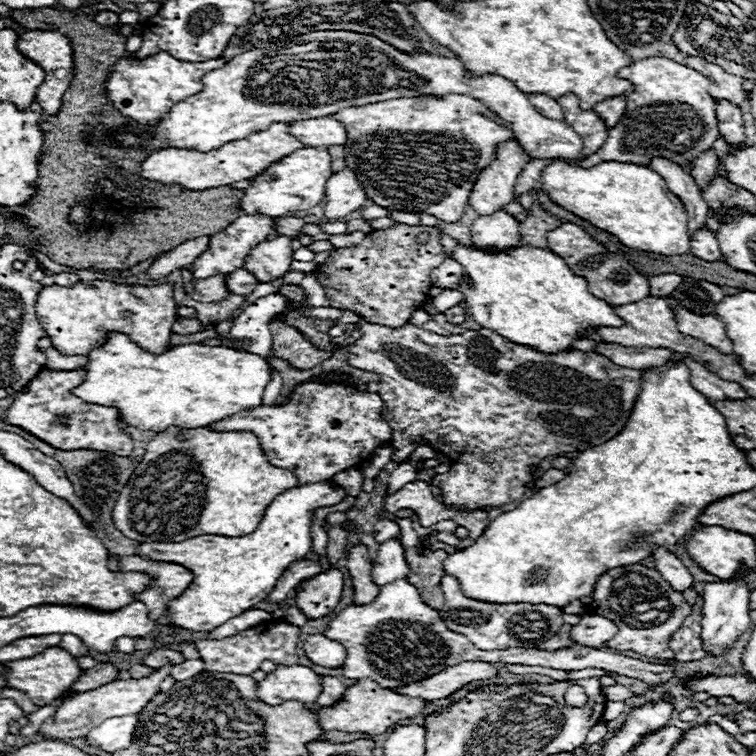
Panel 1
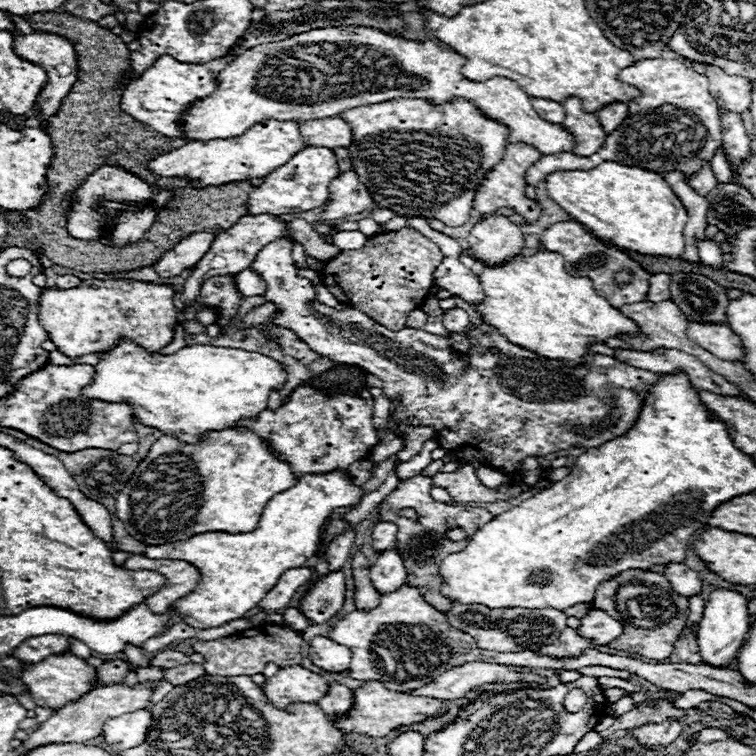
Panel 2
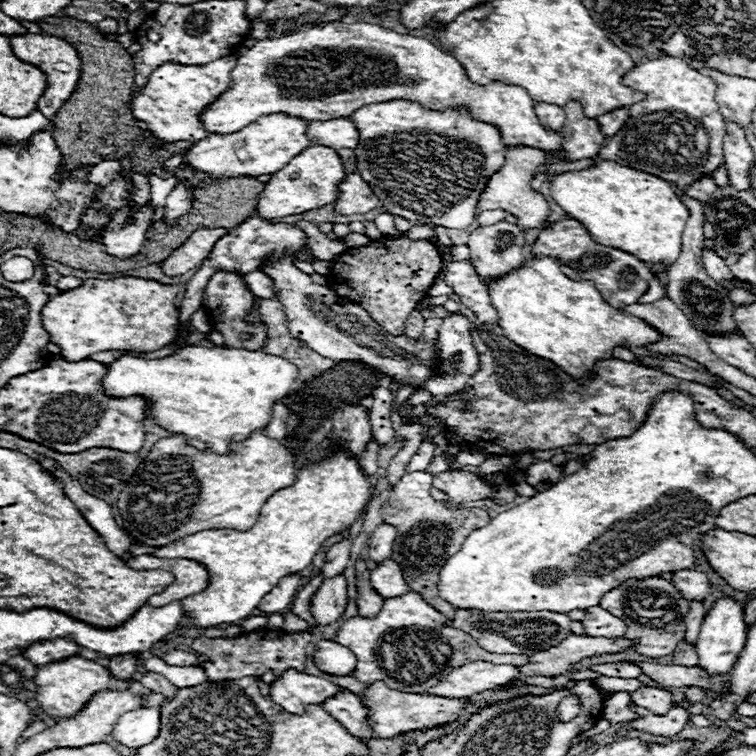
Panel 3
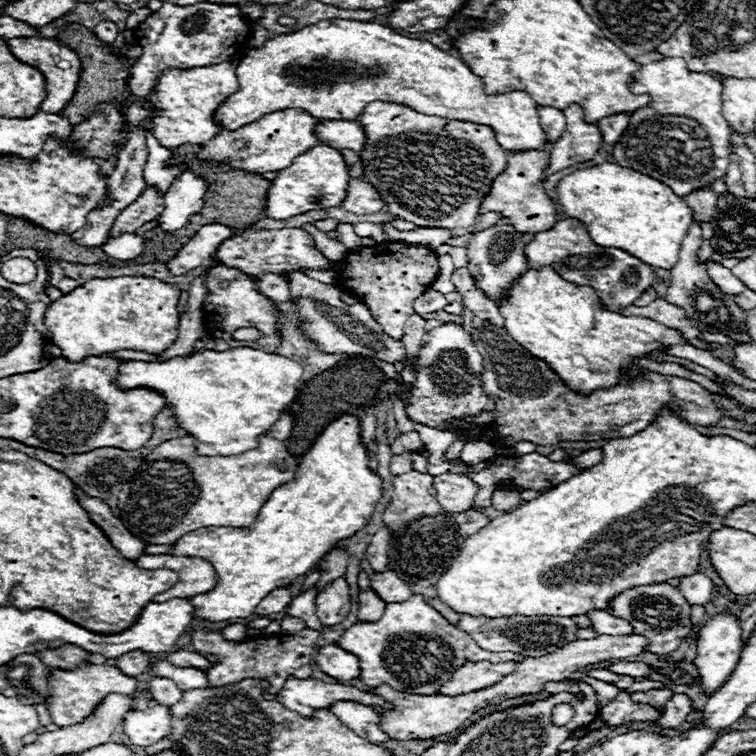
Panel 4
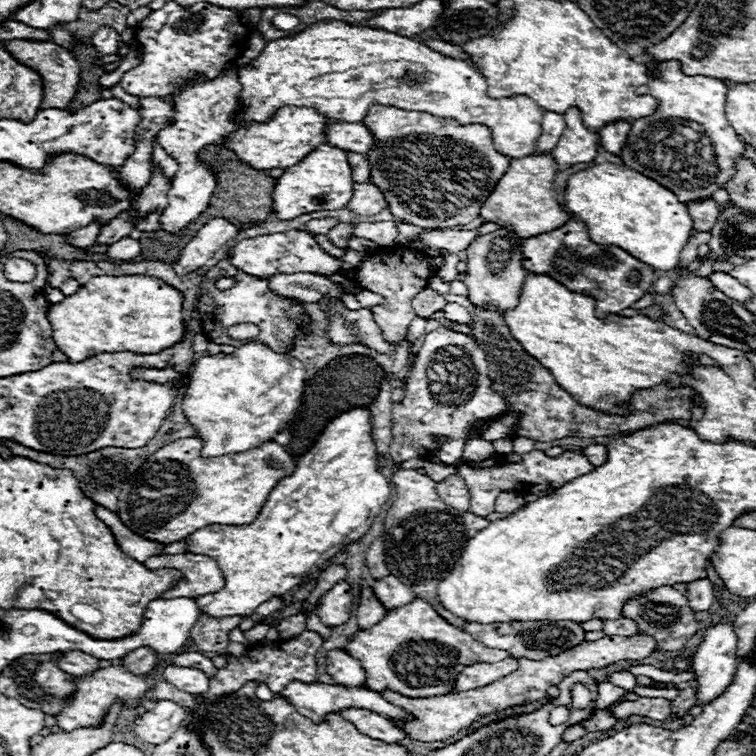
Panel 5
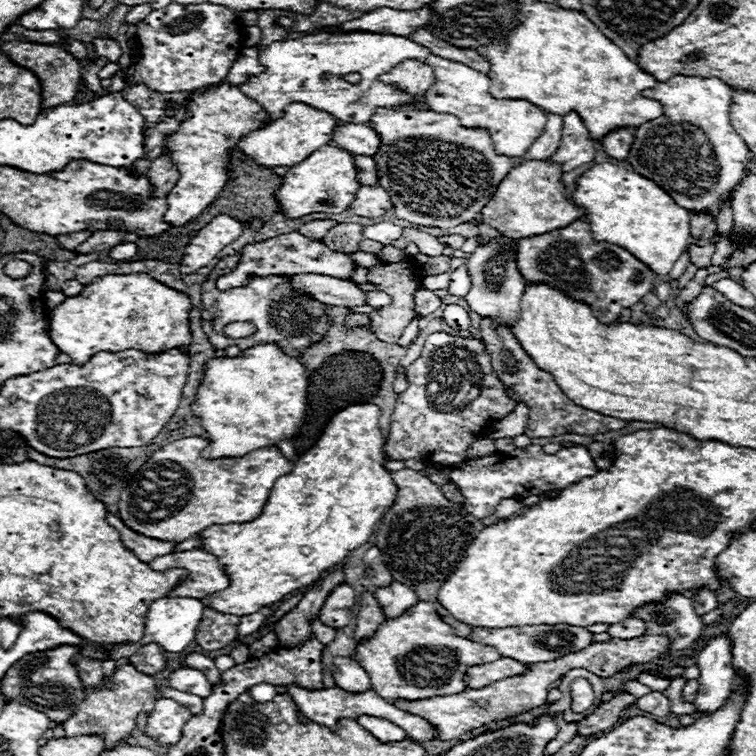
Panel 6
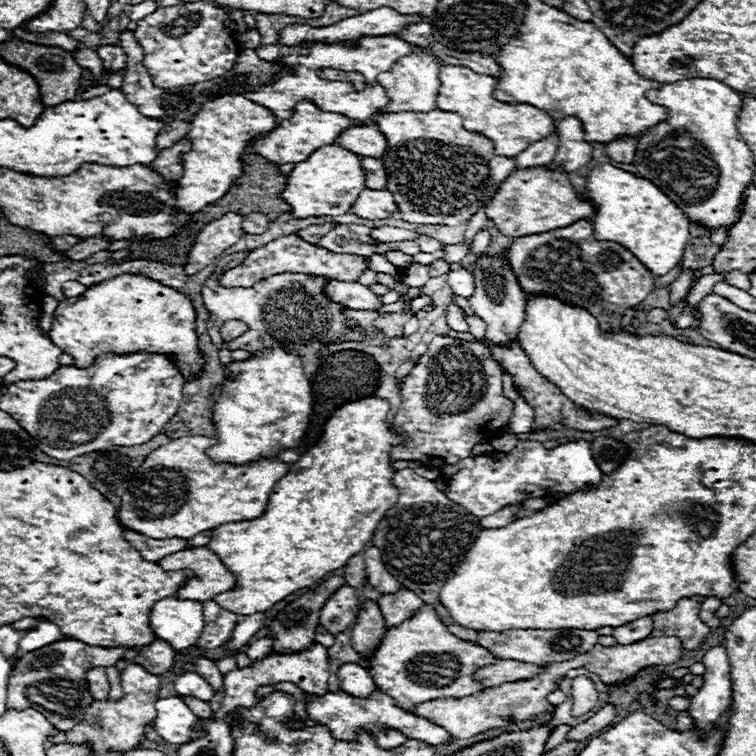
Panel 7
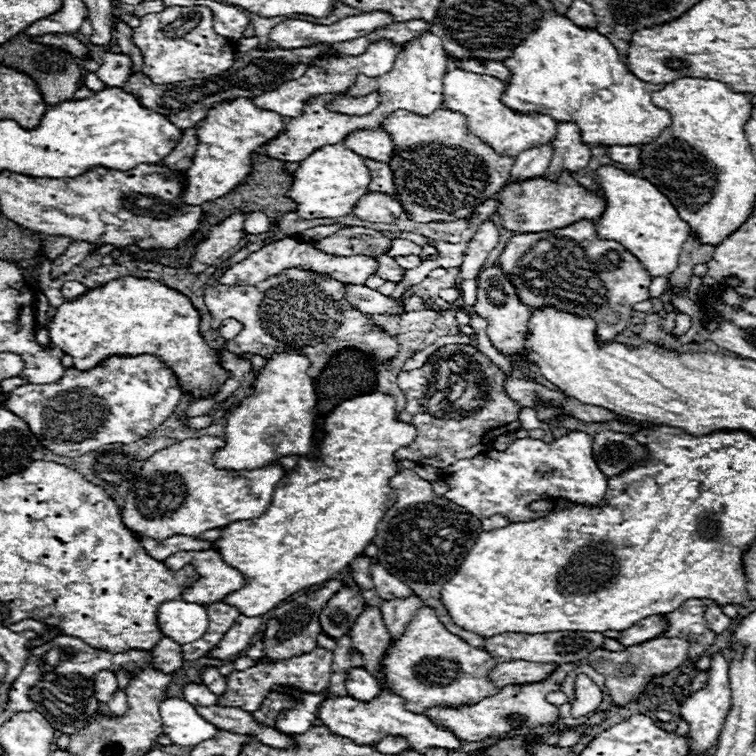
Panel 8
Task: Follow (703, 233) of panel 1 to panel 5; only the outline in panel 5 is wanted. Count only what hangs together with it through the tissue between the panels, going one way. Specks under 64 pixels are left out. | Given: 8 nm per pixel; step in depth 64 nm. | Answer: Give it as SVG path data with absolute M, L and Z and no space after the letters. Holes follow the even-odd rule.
M712 272L710 274L710 280L712 284L724 292L726 296L730 296L732 300L738 300L738 302L746 302L750 298L750 290L746 286L742 286L734 276L730 276L728 272Z

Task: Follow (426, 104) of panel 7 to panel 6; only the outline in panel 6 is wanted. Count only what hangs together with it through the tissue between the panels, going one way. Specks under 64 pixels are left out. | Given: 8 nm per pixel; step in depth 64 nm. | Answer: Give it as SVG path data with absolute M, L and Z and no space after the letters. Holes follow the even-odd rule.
M406 60L398 64L398 68L394 68L390 74L382 76L382 82L398 84L404 92L410 92L410 96L420 98L426 92L426 88L434 84L434 76L430 66Z

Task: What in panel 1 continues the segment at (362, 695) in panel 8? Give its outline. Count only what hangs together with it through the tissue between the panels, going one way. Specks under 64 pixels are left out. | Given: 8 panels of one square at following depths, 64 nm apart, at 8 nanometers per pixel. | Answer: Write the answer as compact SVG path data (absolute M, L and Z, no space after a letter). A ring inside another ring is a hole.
M322 634L308 636L304 640L304 652L314 664L320 664L326 668L340 668L346 660L344 646L336 640L322 636Z

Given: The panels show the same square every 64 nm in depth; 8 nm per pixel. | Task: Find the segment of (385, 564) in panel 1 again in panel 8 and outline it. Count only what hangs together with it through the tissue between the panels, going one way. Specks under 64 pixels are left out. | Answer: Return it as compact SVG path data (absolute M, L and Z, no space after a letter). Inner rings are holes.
M408 596L408 598L394 598L394 600L382 600L380 612L384 618L384 624L392 638L402 636L406 624L412 620L418 608L422 608L424 602L418 596Z

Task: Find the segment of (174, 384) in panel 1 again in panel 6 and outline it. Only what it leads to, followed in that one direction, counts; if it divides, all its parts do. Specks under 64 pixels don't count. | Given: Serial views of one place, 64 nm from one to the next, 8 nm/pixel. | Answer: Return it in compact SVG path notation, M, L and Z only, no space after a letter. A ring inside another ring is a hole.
M262 342L242 350L236 358L222 356L208 360L196 400L190 406L210 440L202 456L234 458L258 448L278 446L282 438L292 438L304 422L306 388L304 366L274 344Z

